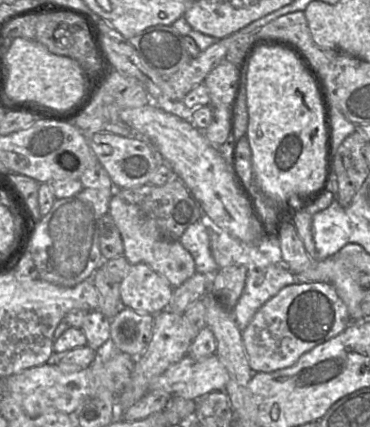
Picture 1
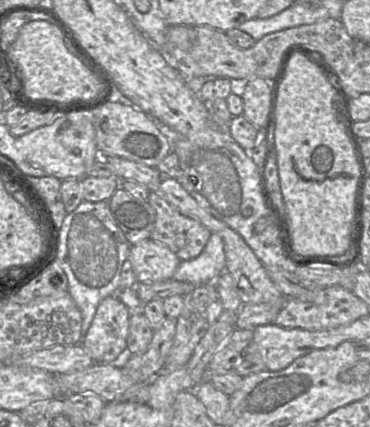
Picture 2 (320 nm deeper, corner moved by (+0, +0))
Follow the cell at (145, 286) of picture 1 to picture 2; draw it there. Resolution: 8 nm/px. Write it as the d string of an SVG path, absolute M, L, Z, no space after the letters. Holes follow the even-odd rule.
M150 238L131 245L128 258L139 283L168 280L173 277L180 263L167 246Z

